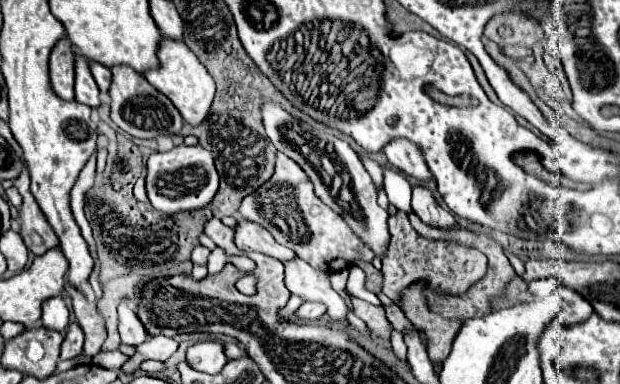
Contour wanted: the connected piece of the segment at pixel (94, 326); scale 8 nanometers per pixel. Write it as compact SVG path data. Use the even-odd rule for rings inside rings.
M66 283L65 289L69 293L71 300L73 300L73 314L77 318L77 324L85 332L83 356L93 358L101 350L101 346L105 342L105 320L97 312L95 304L85 298L85 294L77 292L77 288L69 283Z

